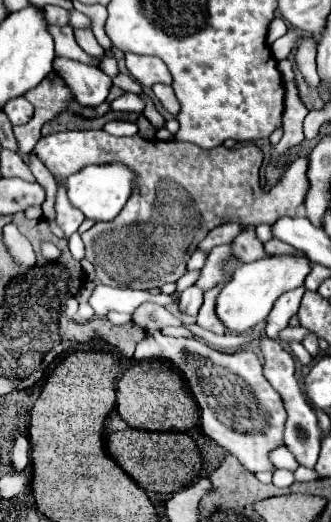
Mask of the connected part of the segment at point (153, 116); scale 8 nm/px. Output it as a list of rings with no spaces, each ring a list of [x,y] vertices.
[[[141,93],[140,97],[145,101],[145,109],[142,114],[150,121],[156,130],[163,128],[165,126],[165,119],[156,110],[152,100],[144,93]]]

